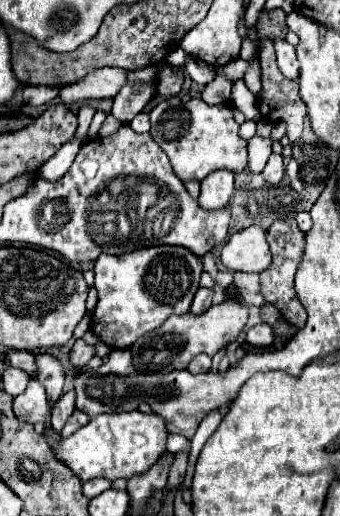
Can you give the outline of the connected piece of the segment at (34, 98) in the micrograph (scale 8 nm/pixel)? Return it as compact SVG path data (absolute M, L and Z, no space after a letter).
M24 87L24 103L30 107L40 107L58 95L54 87Z

